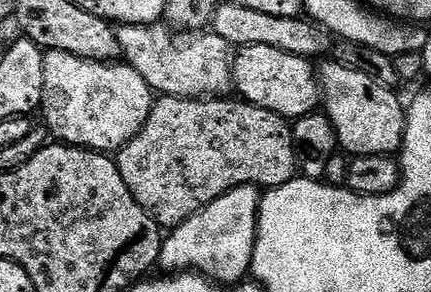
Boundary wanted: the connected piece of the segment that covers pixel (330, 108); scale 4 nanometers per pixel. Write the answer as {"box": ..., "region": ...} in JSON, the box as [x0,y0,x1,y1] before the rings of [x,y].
{"box":[318,61,406,156],"region":[[[335,61],[319,64],[318,78],[322,92],[322,107],[328,120],[336,130],[336,141],[341,148],[349,151],[349,156],[358,155],[392,155],[399,152],[404,145],[404,124],[406,122],[406,107],[395,94],[393,88],[380,83],[374,77],[362,73],[358,69],[350,69]]]}

